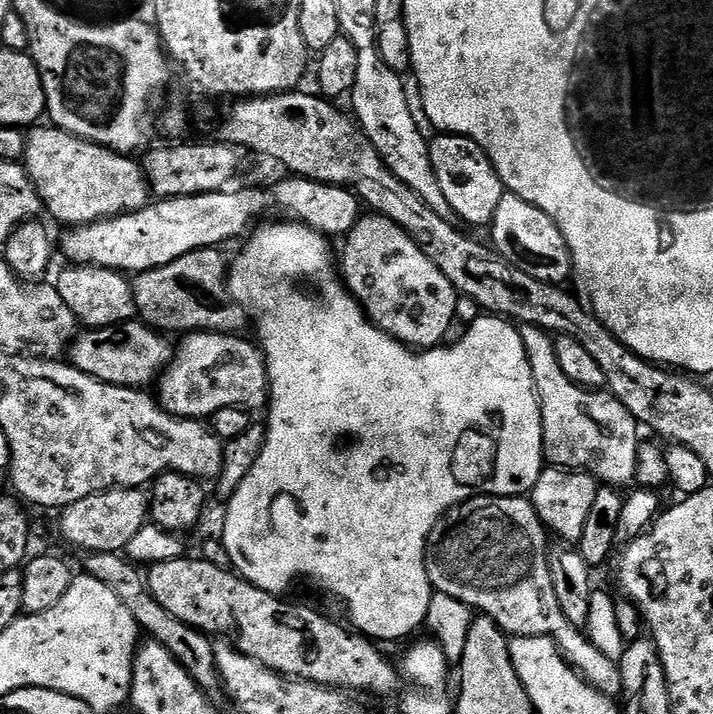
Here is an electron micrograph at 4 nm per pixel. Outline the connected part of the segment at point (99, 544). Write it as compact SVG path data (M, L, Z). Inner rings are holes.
M111 488L109 492L95 492L90 498L82 498L82 502L74 502L59 516L60 532L70 547L84 548L85 553L123 553L130 538L149 523L150 500L139 488Z

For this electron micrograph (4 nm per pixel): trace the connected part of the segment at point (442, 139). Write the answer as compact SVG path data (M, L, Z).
M436 134L429 139L428 149L438 186L442 186L442 195L446 197L446 202L450 202L453 217L457 221L465 220L476 228L483 224L484 227L491 225L494 210L498 210L498 202L502 202L506 189L482 146L478 146L478 142L468 136Z

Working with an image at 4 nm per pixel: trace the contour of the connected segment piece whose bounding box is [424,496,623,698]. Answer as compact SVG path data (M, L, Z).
M473 496L466 503L451 508L440 519L428 539L424 561L436 592L450 594L450 598L489 616L509 637L551 636L566 663L580 673L589 686L597 688L604 696L619 697L623 693L619 663L613 657L602 654L602 650L598 650L598 646L594 646L581 629L575 628L566 619L562 606L558 606L558 594L554 594L554 578L548 561L549 547L549 533L531 499L522 496Z

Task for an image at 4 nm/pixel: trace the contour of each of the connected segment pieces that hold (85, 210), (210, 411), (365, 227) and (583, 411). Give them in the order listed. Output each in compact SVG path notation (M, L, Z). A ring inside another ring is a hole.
M55 126L40 127L33 127L27 133L28 145L22 163L40 196L41 205L58 223L68 224L64 226L93 224L95 220L109 220L111 216L137 212L149 204L150 189L148 180L144 177L144 169L137 161L136 164L132 161L135 159L131 155L92 144Z
M230 332L183 333L179 337L180 345L175 345L172 359L155 385L154 396L160 407L182 420L201 422L226 407L267 409L270 397L264 353L251 339L243 340L242 337Z
M364 214L342 243L343 283L377 328L413 350L435 348L449 339L448 331L456 320L458 293L450 278L426 258L417 237L390 222L388 216Z
M533 324L519 325L520 337L522 338L522 346L526 350L526 358L530 362L530 370L534 374L534 386L536 393L540 399L540 413L542 414L542 438L544 439L544 458L549 465L558 468L567 468L577 472L589 472L592 476L596 477L601 485L611 486L613 488L623 489L624 484L632 484L636 479L636 459L638 458L638 450L640 444L636 440L636 431L638 425L636 420L630 414L630 410L626 410L626 406L622 406L622 402L618 402L618 398L614 398L611 392L607 390L593 390L591 388L583 388L574 382L570 382L570 378L566 378L566 374L562 374L562 366L558 366L558 354L556 353L556 341L549 333L545 332L542 328L536 328Z

